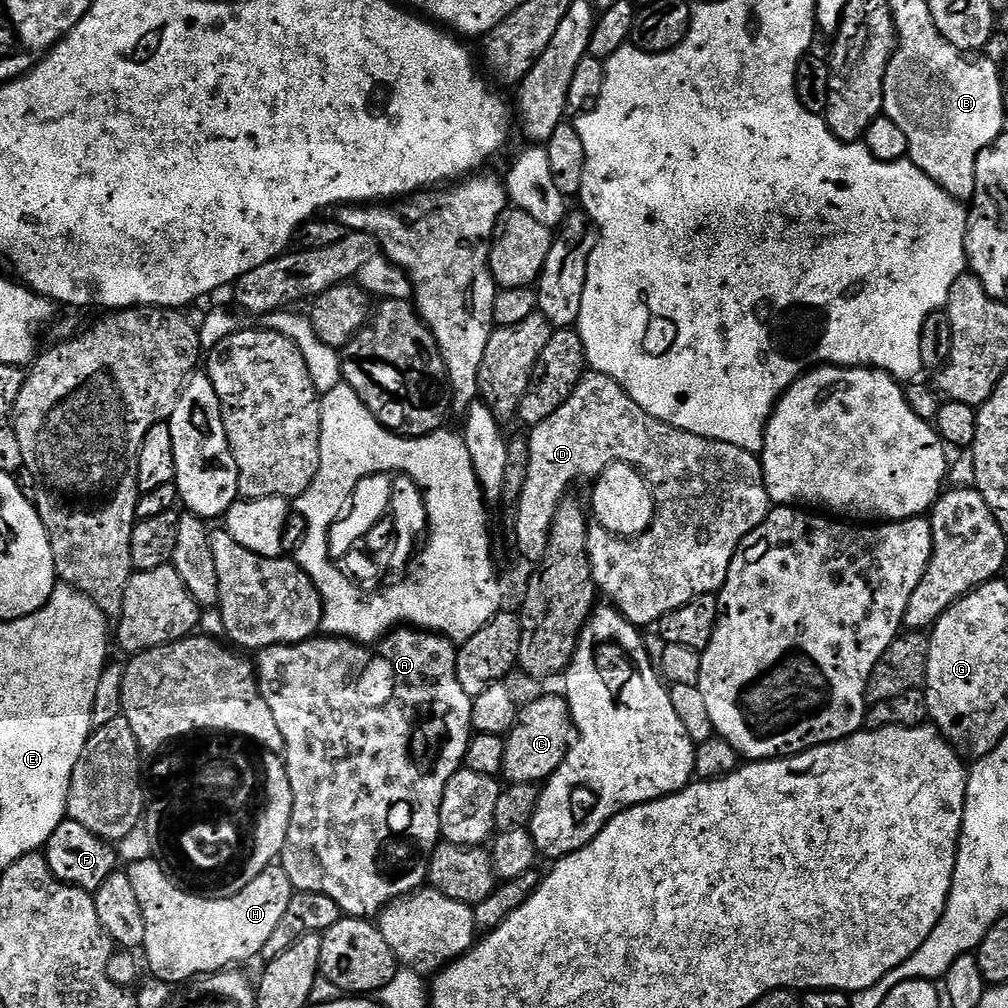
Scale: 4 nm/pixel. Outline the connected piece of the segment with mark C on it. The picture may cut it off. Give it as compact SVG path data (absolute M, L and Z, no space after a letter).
M563 695L540 696L538 702L519 709L516 724L505 739L503 779L508 784L536 784L547 780L562 766L573 739L572 711L568 709L567 699Z

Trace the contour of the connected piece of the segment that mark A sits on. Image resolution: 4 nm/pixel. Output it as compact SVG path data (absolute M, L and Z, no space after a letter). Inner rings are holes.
M411 626L401 627L399 630L393 630L379 641L380 656L371 656L369 649L359 642L353 642L343 638L313 638L303 640L301 644L275 644L269 648L259 649L258 655L255 657L254 667L256 669L256 678L260 682L260 693L266 698L266 706L270 706L270 714L274 714L274 722L278 722L278 728L282 730L282 738L284 739L283 758L286 770L290 774L290 790L294 790L294 814L290 818L290 834L286 834L286 846L282 853L282 866L286 870L286 874L290 878L293 889L296 892L317 892L318 894L326 894L330 898L334 898L334 902L338 902L341 913L348 918L376 918L380 913L388 907L389 904L403 900L406 896L411 896L425 887L428 879L428 864L432 860L432 851L436 845L441 843L442 833L440 831L440 807L442 806L442 798L446 786L450 782L450 778L455 772L461 771L464 755L468 749L468 743L472 741L474 729L472 727L472 701L473 697L466 694L466 690L462 690L462 682L458 682L458 674L456 673L456 654L457 645L449 640L446 636L437 636L435 632L427 630L417 630Z

